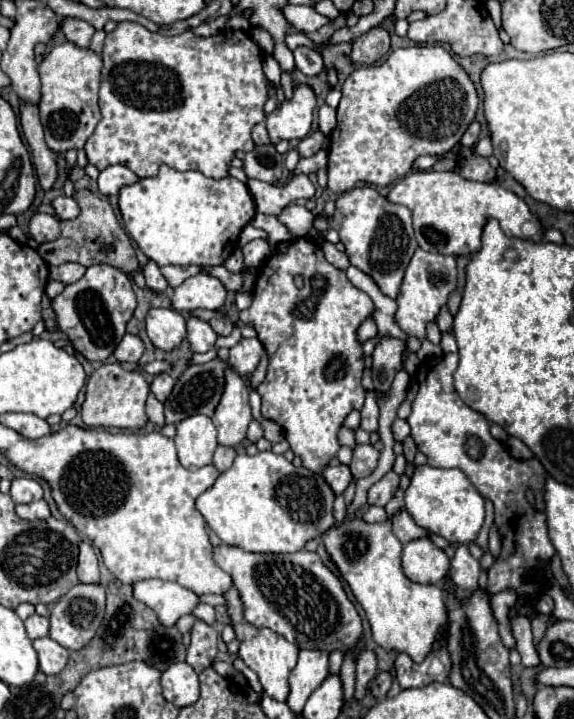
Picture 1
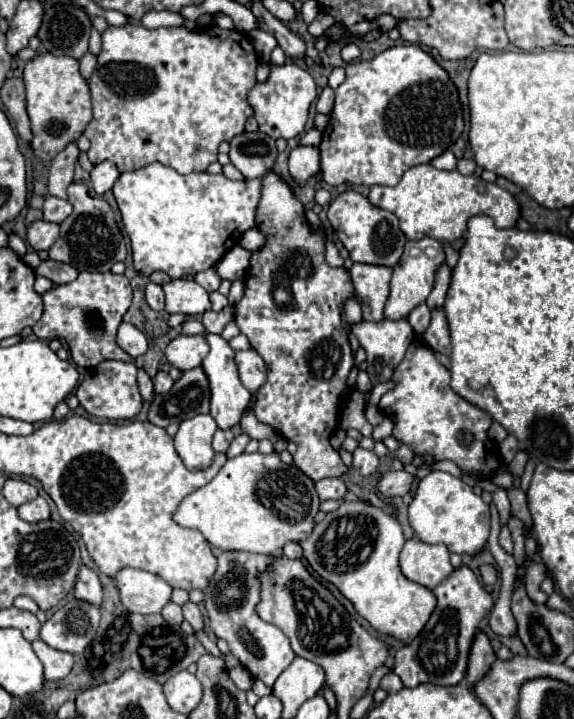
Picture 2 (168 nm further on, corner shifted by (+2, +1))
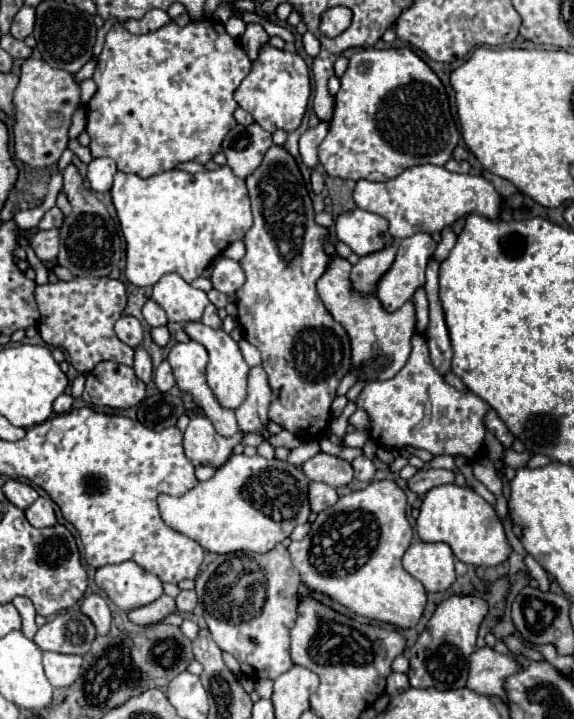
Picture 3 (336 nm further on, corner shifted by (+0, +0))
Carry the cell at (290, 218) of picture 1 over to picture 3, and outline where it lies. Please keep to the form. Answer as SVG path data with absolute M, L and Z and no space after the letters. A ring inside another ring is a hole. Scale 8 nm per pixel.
M234 241L226 251L224 251L224 255L226 257L230 257L230 259L236 259L236 261L240 261L242 257L244 257L244 253L246 253L246 247L244 247L244 241Z

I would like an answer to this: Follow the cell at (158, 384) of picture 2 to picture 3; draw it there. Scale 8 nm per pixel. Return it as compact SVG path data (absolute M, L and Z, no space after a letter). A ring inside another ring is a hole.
M162 361L160 367L156 369L154 373L154 381L156 381L156 387L164 393L164 391L170 391L172 385L174 385L174 375L172 375L172 369L168 365L168 361Z

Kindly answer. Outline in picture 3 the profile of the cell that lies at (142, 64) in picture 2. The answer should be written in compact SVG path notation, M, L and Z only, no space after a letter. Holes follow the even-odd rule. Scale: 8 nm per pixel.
M214 19L192 21L186 27L168 23L154 33L132 35L114 25L98 57L94 81L96 93L86 105L86 133L90 135L92 157L110 157L124 173L150 177L174 169L180 163L208 163L222 147L222 139L236 125L234 91L250 73L252 61L242 45L232 39L224 25Z

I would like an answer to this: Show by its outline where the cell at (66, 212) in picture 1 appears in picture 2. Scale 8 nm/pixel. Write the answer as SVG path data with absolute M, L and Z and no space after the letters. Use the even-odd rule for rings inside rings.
M48 196L44 200L44 220L46 222L54 222L54 224L60 224L62 220L66 220L70 214L72 214L72 206L68 200L60 200L60 198L52 198Z

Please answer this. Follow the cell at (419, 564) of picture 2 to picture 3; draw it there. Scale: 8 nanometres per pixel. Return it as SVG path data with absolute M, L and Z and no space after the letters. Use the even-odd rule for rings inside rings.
M412 543L402 559L404 569L418 579L426 591L446 591L454 579L454 553L446 543Z

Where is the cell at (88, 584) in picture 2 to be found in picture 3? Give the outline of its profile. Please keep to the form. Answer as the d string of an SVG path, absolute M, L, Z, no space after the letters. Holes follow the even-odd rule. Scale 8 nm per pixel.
M98 593L84 595L84 599L82 599L82 613L92 619L92 623L96 625L96 631L100 635L106 635L108 633L112 617L110 617L108 603L104 601L102 595L98 595Z

